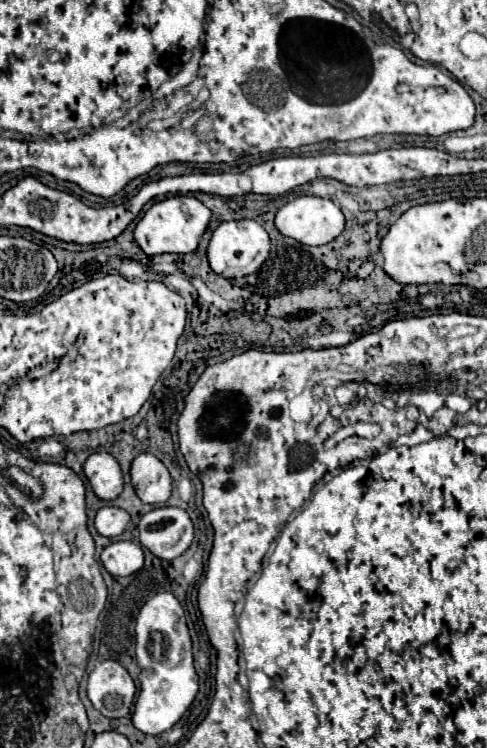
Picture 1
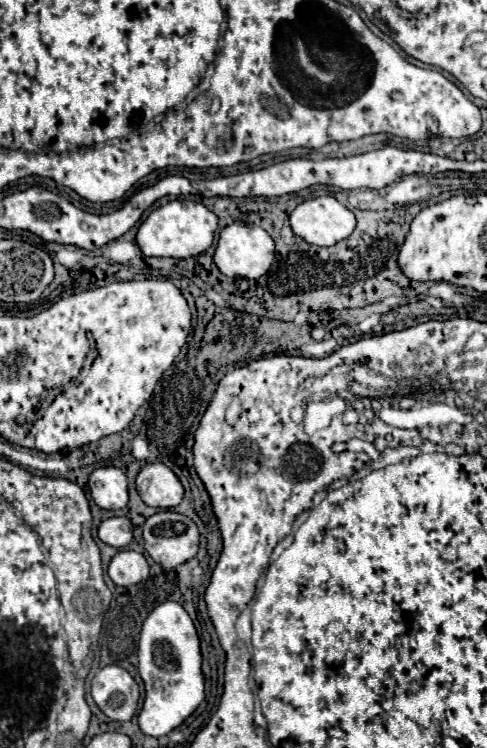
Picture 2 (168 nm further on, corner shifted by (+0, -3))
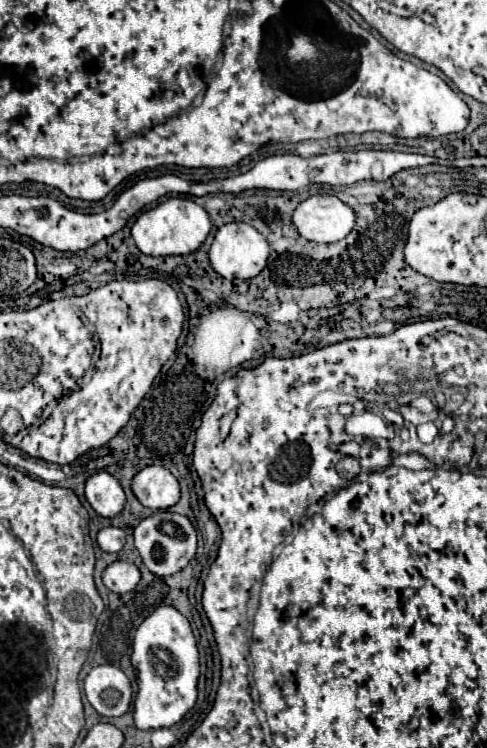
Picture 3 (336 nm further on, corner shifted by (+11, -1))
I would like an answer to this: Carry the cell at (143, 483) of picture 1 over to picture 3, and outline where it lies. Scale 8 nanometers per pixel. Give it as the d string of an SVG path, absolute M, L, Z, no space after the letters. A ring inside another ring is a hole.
M151 465L141 469L133 481L131 489L141 505L157 511L157 509L169 509L179 501L179 483L177 479L159 465Z

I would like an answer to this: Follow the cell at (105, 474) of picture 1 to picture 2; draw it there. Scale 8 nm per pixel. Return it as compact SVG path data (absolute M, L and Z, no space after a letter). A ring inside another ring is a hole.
M100 467L92 471L88 487L94 503L102 509L120 511L128 505L128 479L116 467Z

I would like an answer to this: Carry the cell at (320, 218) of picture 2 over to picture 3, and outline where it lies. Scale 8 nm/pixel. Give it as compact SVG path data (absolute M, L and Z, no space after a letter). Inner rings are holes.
M311 195L293 211L293 225L313 243L335 243L353 229L355 215L333 195Z

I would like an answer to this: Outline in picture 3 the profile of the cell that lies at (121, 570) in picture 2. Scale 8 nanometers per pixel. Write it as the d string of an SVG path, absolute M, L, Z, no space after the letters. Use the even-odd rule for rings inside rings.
M113 561L107 565L107 569L103 571L103 583L109 591L123 595L127 591L131 591L141 579L139 569L133 563L127 561Z

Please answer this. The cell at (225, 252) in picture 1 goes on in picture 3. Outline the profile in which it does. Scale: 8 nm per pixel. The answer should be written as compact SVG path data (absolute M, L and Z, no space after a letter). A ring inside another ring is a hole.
M227 223L215 233L209 249L209 261L211 267L225 279L251 279L259 275L261 269L267 265L269 251L269 243L255 227L251 227L249 223Z

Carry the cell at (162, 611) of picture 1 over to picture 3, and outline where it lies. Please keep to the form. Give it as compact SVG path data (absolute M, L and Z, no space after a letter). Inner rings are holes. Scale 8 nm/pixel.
M161 605L135 631L131 665L137 673L137 697L133 703L135 727L149 731L179 723L197 701L199 651L189 621L175 609Z

